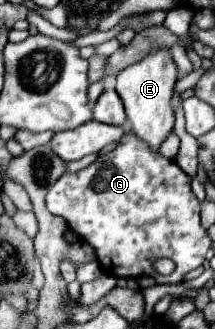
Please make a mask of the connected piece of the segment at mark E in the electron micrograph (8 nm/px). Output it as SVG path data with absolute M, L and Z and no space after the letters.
M168 49L150 53L140 63L134 63L118 73L116 79L116 91L120 93L120 99L124 103L126 115L128 115L128 127L134 135L144 139L148 147L156 153L160 145L168 139L168 135L174 129L174 111L170 105L170 97L174 93L176 85L176 63L172 61L172 55Z

